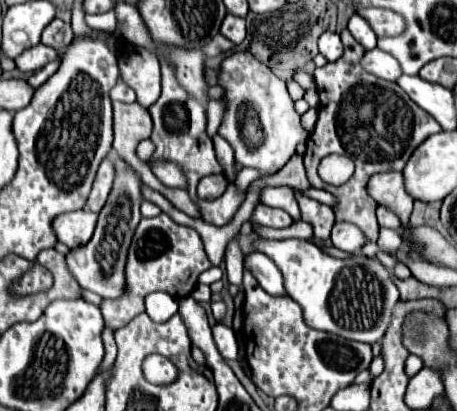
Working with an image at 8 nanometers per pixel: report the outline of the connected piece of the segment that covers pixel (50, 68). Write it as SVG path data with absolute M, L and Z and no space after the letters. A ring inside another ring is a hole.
M59 59L57 61L51 61L49 65L45 65L43 69L39 69L39 71L35 71L29 79L27 79L27 83L33 87L33 89L37 89L37 87L41 87L55 71L57 71L57 67L59 67Z

